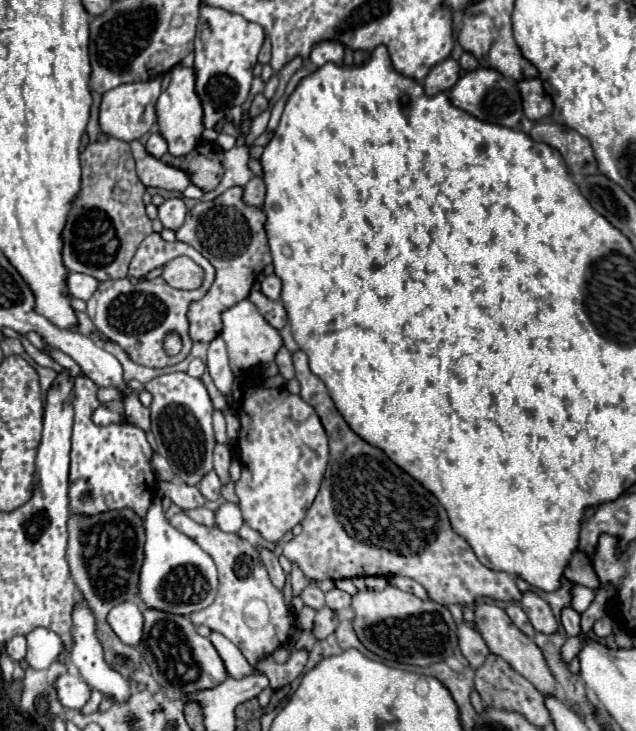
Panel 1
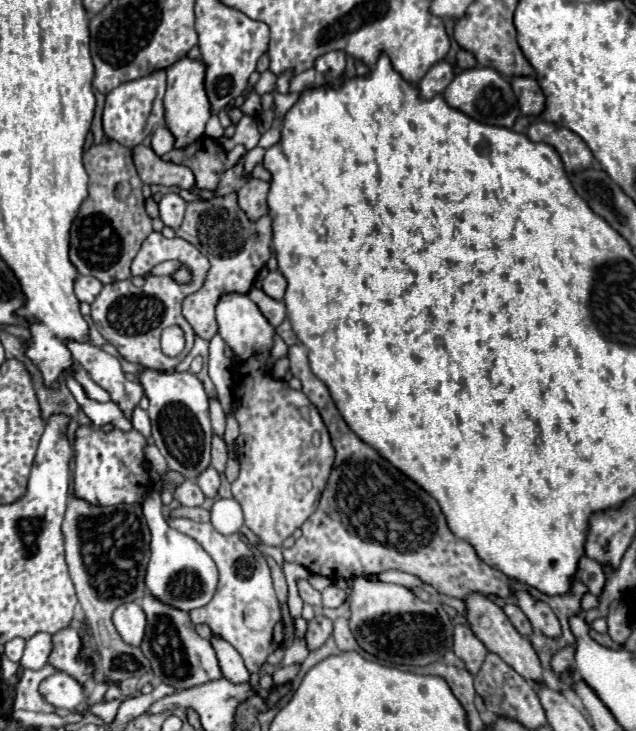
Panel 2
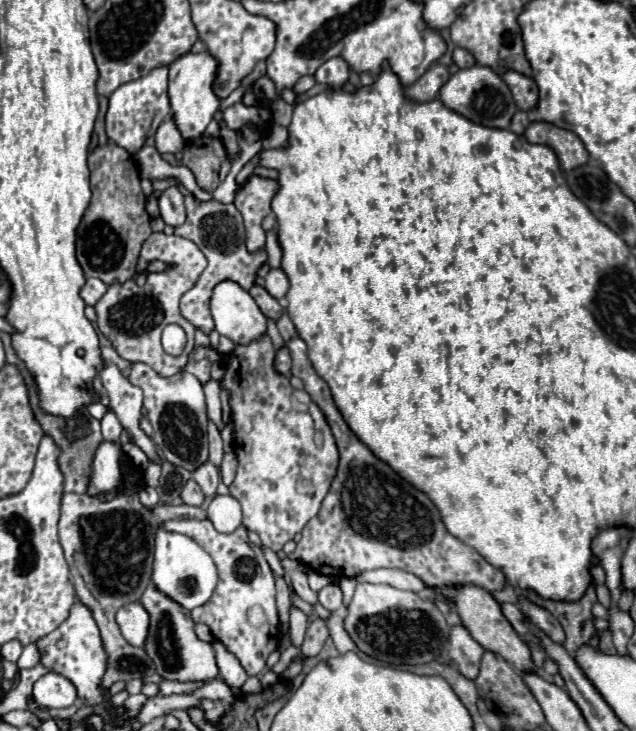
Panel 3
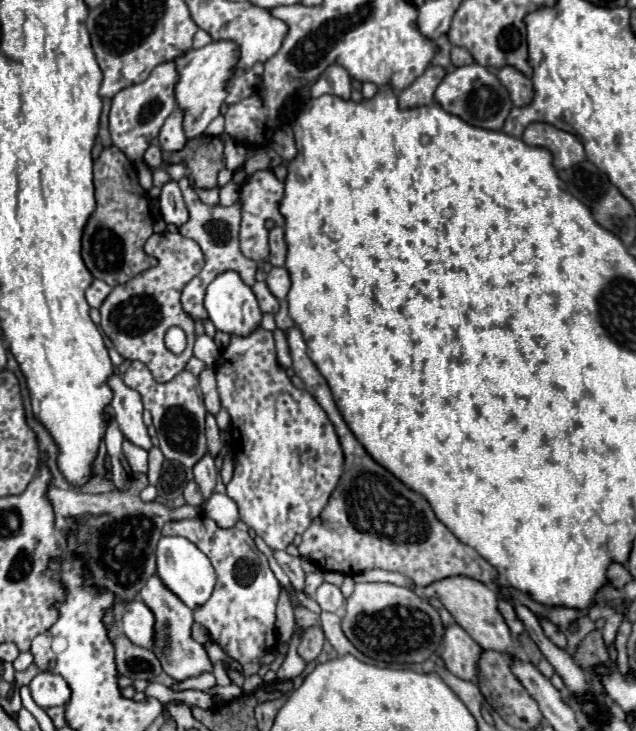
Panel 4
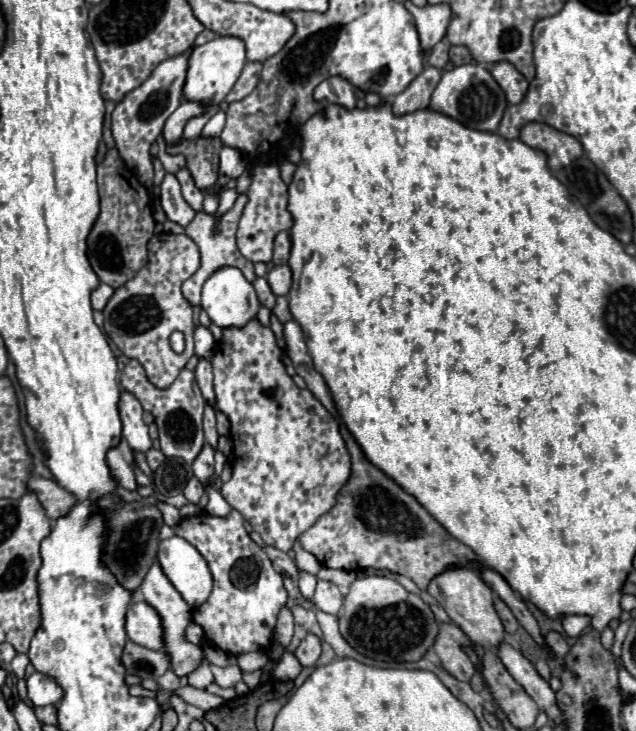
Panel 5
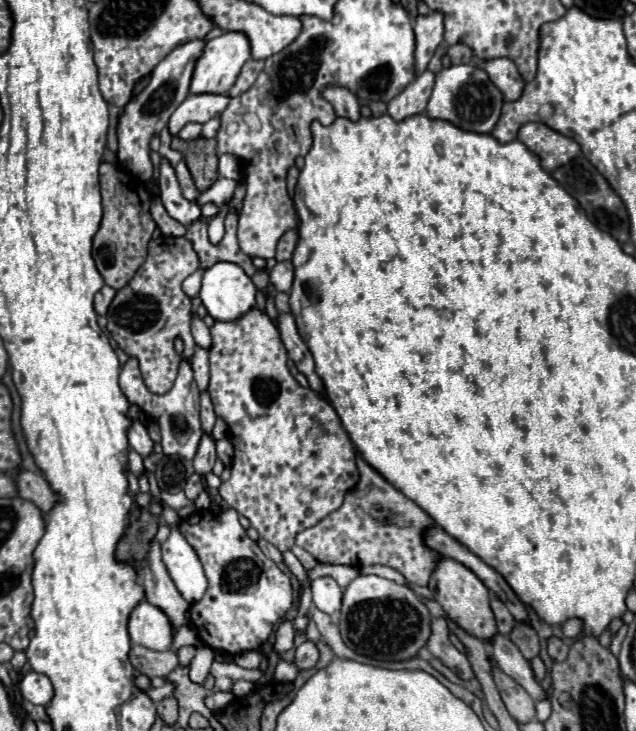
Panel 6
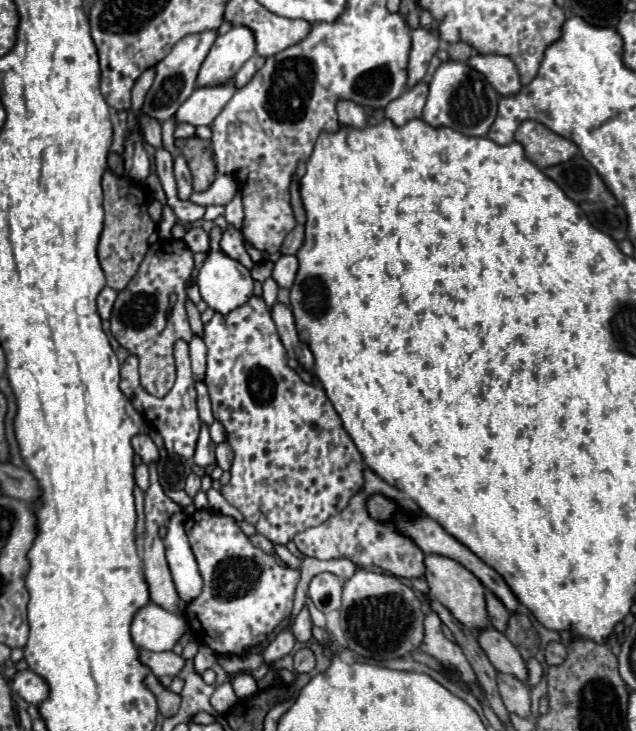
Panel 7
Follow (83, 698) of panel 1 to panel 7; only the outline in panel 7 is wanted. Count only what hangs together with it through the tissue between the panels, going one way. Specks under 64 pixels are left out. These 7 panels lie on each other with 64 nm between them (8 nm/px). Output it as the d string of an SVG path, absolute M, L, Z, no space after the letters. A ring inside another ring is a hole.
M32 670L18 672L12 680L12 688L28 702L28 704L42 704L48 698L48 684L42 676Z

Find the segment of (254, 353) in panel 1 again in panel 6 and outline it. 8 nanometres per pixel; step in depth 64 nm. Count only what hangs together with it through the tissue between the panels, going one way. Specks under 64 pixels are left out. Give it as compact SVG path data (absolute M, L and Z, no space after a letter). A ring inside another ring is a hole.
M220 262L208 268L202 278L200 300L208 314L218 322L242 318L256 306L256 290L246 272L230 262Z

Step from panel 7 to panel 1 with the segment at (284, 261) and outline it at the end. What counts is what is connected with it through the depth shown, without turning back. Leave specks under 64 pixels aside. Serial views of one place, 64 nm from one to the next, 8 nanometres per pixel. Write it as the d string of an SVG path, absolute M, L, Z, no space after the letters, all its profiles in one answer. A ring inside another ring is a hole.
M270 274L262 280L262 292L270 298L270 300L278 300L280 298L280 290L282 290L282 282L278 276Z

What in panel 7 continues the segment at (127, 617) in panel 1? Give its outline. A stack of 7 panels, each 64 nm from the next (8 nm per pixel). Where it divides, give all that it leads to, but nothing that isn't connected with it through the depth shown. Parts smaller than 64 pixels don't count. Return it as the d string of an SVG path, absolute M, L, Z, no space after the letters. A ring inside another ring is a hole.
M150 602L134 614L130 634L138 648L142 646L150 652L164 652L172 650L186 630L188 622L182 616L176 616Z

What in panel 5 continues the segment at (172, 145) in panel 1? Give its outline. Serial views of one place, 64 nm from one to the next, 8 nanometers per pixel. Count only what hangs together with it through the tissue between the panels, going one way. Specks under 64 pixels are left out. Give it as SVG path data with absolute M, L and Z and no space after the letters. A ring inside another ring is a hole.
M218 36L204 46L192 48L190 58L188 58L188 70L186 70L186 82L182 88L182 98L184 100L198 100L198 102L206 104L206 108L200 116L194 116L188 120L188 124L184 126L184 138L190 140L190 138L198 138L202 134L204 124L220 110L220 102L232 90L244 64L246 64L244 42L236 40L234 36Z

